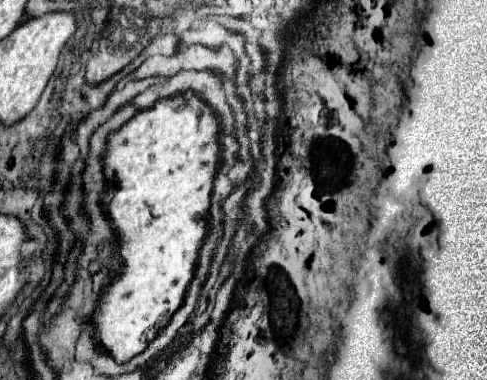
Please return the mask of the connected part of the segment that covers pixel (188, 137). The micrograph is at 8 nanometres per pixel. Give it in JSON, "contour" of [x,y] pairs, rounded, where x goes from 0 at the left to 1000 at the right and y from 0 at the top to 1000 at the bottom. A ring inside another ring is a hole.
{"contour":[[[382,242],[382,247],[370,247],[361,258],[345,258],[345,263],[329,263],[320,268],[320,279],[312,289],[287,289],[271,316],[263,316],[251,337],[242,337],[238,347],[230,347],[222,358],[222,374],[218,374],[218,400],[214,400],[214,416],[222,416],[222,437],[230,442],[234,453],[234,468],[230,468],[230,526],[226,537],[214,547],[214,558],[222,563],[222,579],[230,579],[230,605],[238,605],[238,653],[242,653],[242,668],[246,668],[246,689],[255,689],[255,700],[246,700],[246,711],[238,716],[238,732],[230,732],[230,742],[222,747],[222,763],[214,763],[214,774],[205,774],[205,784],[197,789],[197,816],[189,821],[189,837],[185,837],[185,853],[193,858],[193,905],[209,921],[218,921],[242,958],[251,953],[263,953],[267,942],[275,942],[279,932],[296,926],[300,921],[300,905],[349,847],[353,826],[374,805],[378,795],[378,747],[361,742],[361,732],[345,737],[349,721],[345,721],[345,700],[370,700],[370,711],[398,711],[402,705],[402,674],[407,674],[407,658],[415,647],[415,632],[423,621],[423,605],[427,605],[427,547],[431,547],[431,511],[435,511],[435,479],[439,479],[439,463],[444,463],[444,447],[452,437],[452,416],[448,416],[448,400],[452,400],[452,384],[448,384],[448,347],[452,347],[452,326],[448,326],[448,311],[439,305],[439,295],[431,289],[431,279],[423,268],[415,268],[402,247],[394,242]]]}

